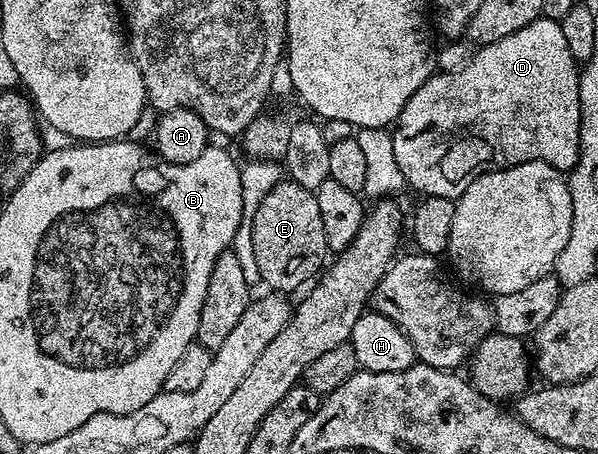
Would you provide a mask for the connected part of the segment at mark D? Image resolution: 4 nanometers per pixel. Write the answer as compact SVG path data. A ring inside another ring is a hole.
M545 17L533 20L533 24L525 24L525 28L517 28L517 32L505 36L496 42L488 42L480 45L479 50L470 55L467 61L458 70L436 72L432 74L413 96L405 104L398 118L393 123L390 131L393 153L396 156L397 168L400 169L404 183L408 187L420 190L420 195L429 198L459 199L465 188L469 187L475 177L491 170L507 169L513 165L525 164L526 161L544 161L553 168L562 172L569 172L577 164L579 159L579 129L581 128L581 96L579 95L579 76L581 73L580 63L576 62L573 52L569 52L569 44L565 40L565 32L561 32L561 22L554 22Z

